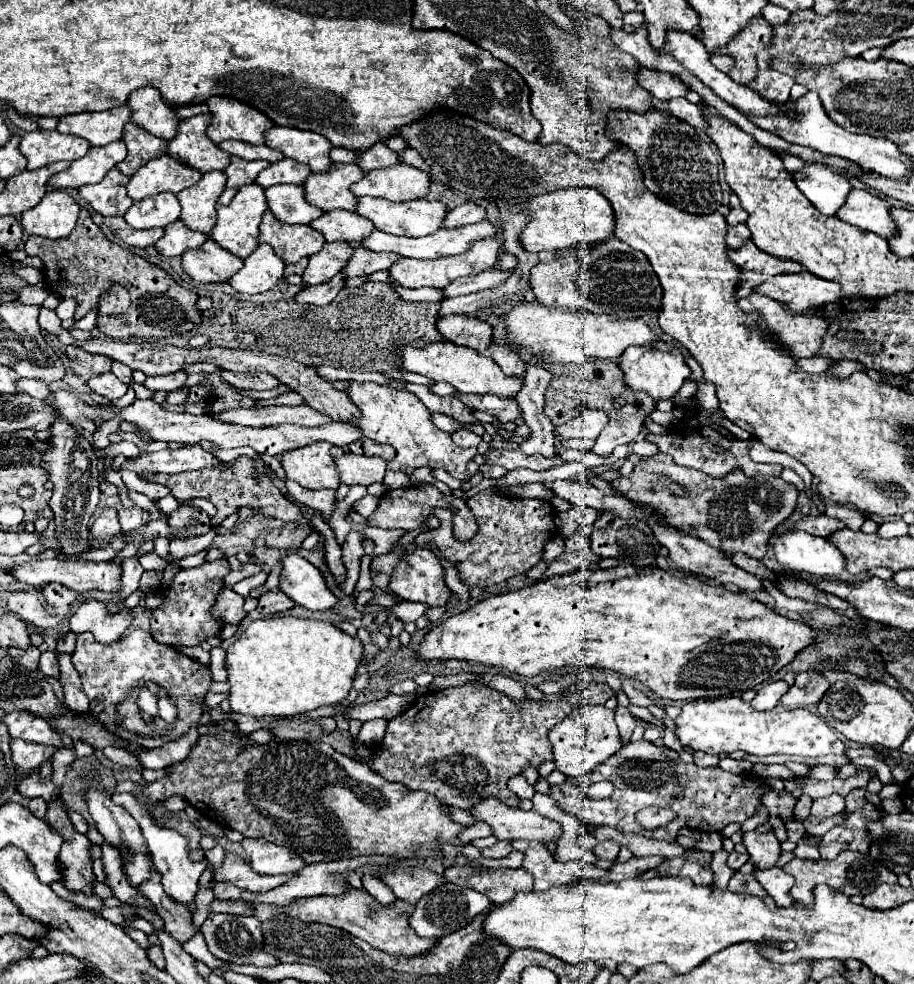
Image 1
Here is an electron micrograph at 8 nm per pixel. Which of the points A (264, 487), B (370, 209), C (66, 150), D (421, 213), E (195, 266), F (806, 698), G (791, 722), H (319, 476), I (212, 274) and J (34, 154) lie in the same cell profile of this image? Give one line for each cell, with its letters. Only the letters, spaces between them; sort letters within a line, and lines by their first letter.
A
B D
C J
E I
F
G
H

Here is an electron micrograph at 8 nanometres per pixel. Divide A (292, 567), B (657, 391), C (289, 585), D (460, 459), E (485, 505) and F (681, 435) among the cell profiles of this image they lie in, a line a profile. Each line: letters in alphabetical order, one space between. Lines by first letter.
A C
B
D
E
F

